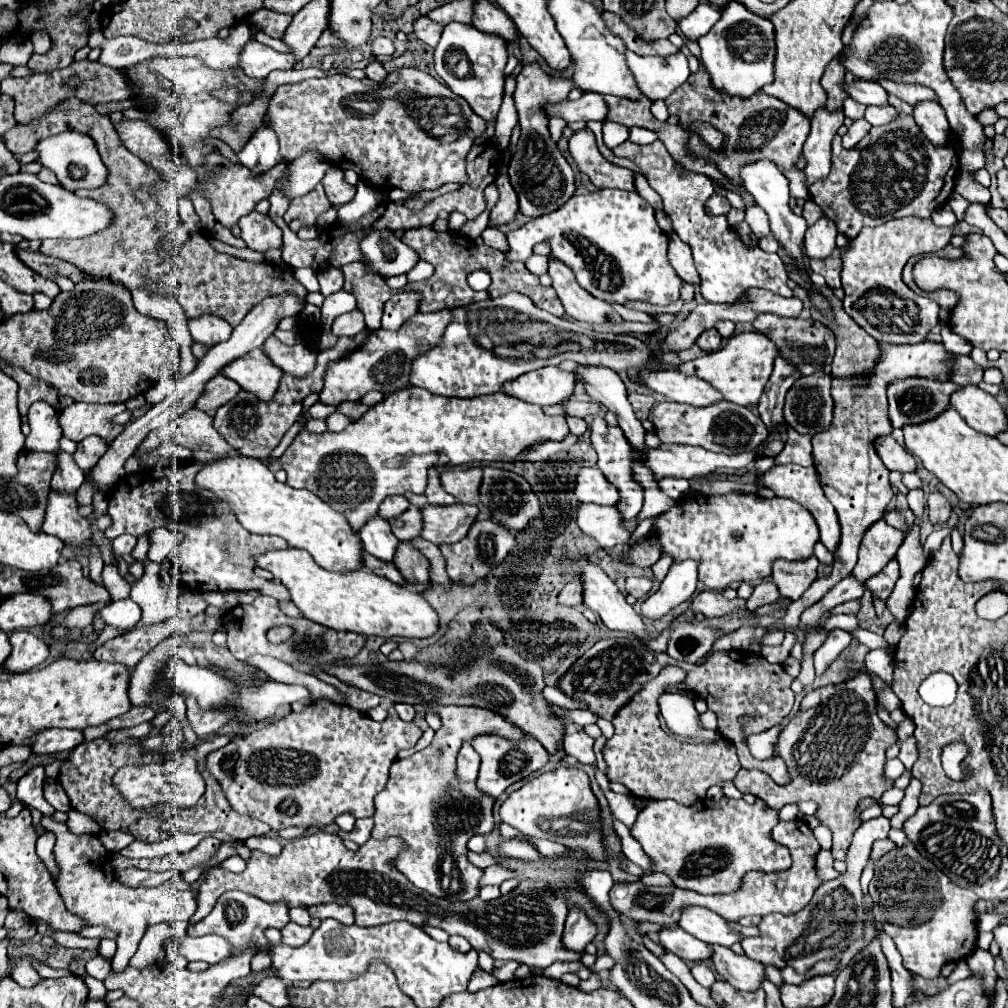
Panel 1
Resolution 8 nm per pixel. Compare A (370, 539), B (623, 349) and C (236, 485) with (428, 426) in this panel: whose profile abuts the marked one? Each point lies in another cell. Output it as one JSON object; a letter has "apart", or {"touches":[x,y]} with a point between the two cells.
{"A":{"touches":[366,522]},"B":{"touches":[453,396]},"C":{"touches":[325,502]}}

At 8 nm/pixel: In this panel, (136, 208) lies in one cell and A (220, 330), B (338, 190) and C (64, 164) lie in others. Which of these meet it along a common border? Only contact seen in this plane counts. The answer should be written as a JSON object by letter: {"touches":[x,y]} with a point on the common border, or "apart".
{"A":{"touches":[212,314]},"B":"apart","C":{"touches":[95,146]}}

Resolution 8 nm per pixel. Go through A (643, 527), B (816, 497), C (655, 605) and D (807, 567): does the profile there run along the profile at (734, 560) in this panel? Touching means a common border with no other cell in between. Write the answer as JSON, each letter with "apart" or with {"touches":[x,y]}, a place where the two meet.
{"A":{"touches":[652,527]},"B":{"touches":[806,509]},"C":{"touches":[692,559]},"D":{"touches":[787,561]}}

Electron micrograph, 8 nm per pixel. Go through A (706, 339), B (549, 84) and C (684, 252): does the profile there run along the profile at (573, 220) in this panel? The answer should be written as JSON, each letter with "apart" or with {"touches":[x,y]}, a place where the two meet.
{"A":"apart","B":{"touches":[553,211]},"C":{"touches":[669,261]}}

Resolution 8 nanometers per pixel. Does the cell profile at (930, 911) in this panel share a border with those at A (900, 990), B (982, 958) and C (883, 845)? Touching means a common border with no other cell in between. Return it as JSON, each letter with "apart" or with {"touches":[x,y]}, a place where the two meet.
{"A":{"touches":[899,953]},"B":{"touches":[971,953]},"C":{"touches":[885,853]}}

